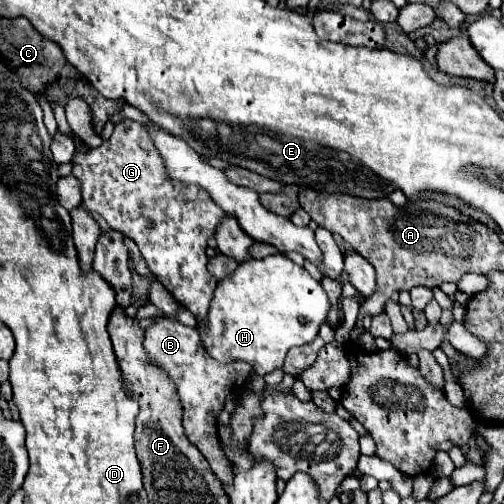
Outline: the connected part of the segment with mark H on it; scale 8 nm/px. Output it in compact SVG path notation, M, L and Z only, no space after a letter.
M285 254L265 260L247 260L217 284L209 306L207 328L199 326L205 350L219 362L245 360L259 376L283 368L283 360L293 346L315 340L321 324L327 322L331 302L321 286L303 266L297 266Z

